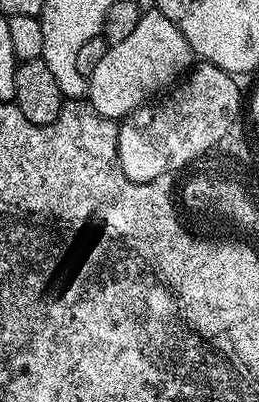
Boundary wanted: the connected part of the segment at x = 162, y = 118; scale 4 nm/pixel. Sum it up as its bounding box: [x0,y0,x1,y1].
[118,61,222,182]

